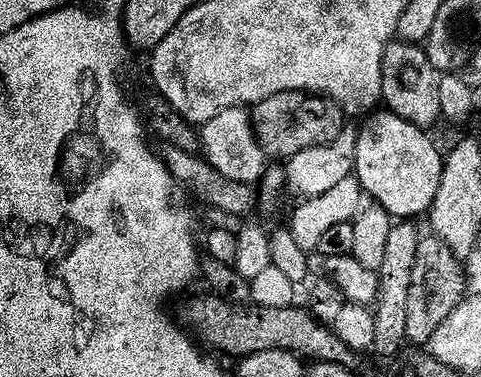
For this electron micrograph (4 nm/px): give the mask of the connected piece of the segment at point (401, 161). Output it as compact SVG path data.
M377 111L372 115L366 116L364 120L360 122L359 128L357 129L357 146L355 147L355 176L357 182L360 183L362 190L366 194L369 193L374 197L376 204L380 208L386 209L389 212L390 217L394 219L417 219L417 216L428 214L429 210L433 208L435 203L435 195L439 195L439 183L443 183L443 171L445 170L445 157L443 153L437 150L435 142L429 138L430 134L424 129L415 127L411 123L407 123L403 119L399 119L399 115L390 113L388 111Z

